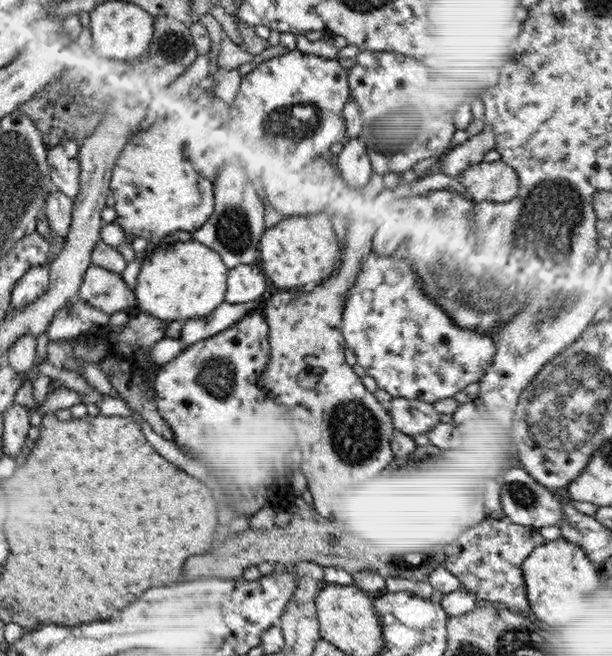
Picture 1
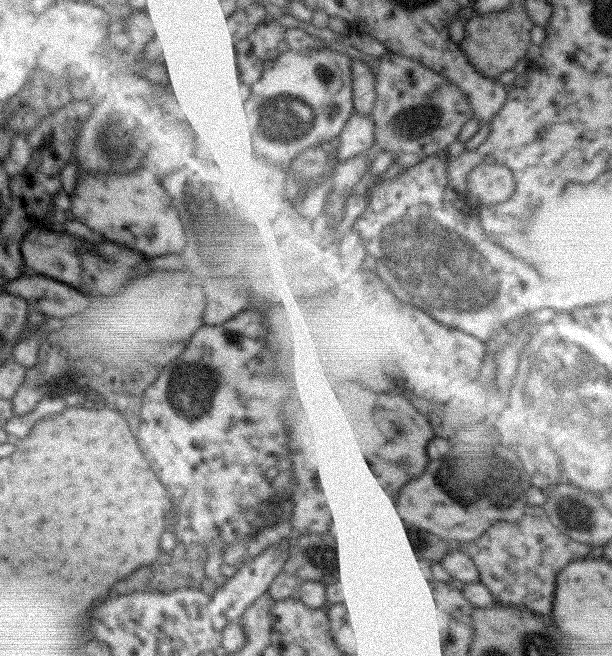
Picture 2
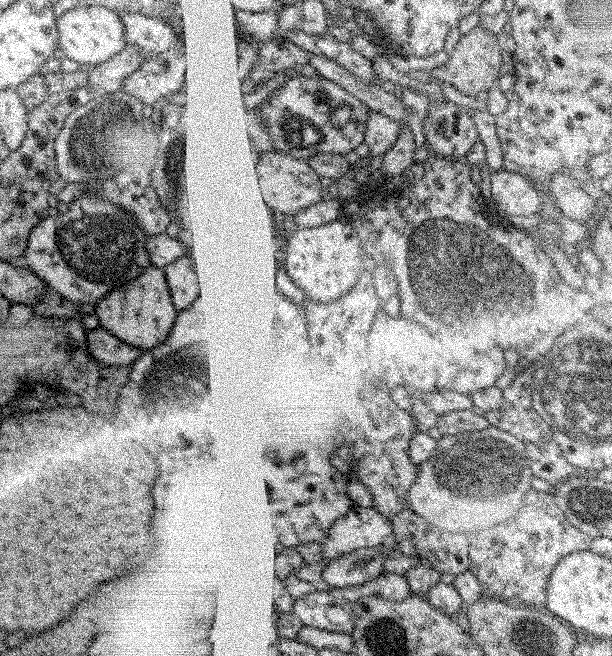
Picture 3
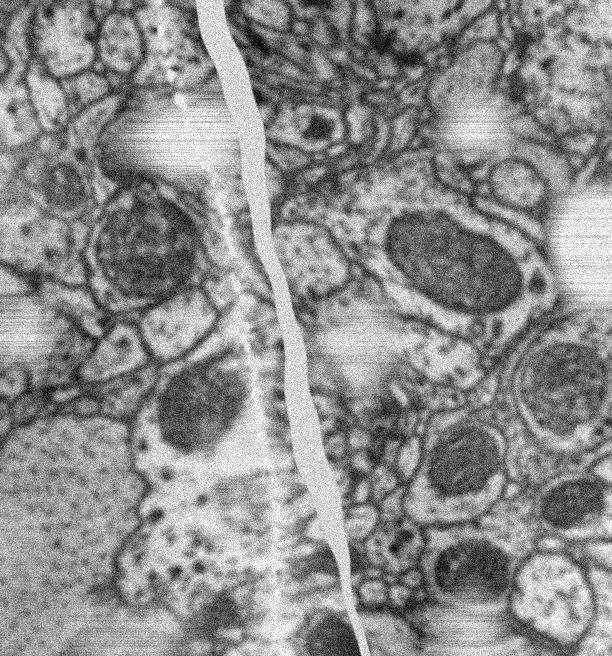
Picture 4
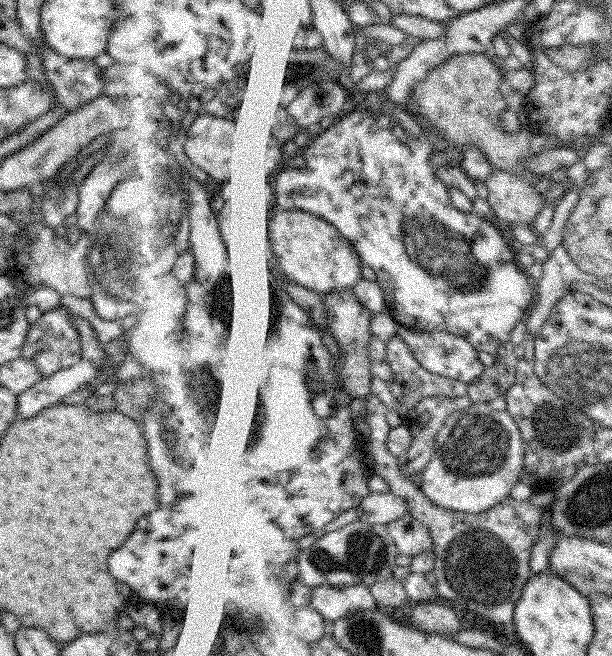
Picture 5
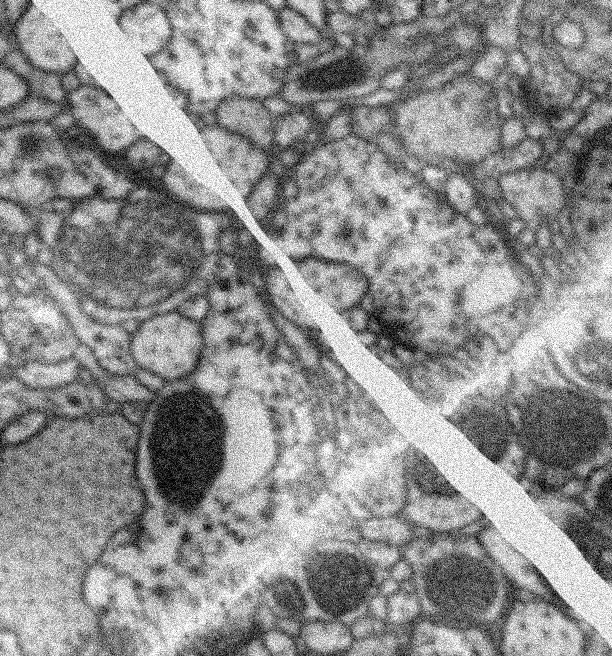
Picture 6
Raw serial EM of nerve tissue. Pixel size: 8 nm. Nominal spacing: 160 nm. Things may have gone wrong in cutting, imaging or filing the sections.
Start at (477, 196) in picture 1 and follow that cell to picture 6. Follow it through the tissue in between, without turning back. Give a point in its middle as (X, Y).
(538, 195)

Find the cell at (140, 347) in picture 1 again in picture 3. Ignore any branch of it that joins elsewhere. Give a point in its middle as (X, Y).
(48, 350)

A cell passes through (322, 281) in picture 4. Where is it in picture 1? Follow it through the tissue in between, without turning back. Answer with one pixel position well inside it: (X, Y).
(297, 255)

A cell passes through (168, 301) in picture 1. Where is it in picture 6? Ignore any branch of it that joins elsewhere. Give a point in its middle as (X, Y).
(166, 344)

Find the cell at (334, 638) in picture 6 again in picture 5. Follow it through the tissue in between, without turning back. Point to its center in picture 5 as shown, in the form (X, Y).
(330, 602)

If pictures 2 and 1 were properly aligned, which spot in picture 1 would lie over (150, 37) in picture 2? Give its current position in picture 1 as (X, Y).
(201, 36)

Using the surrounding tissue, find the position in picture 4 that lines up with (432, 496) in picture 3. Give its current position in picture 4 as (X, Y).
(411, 496)

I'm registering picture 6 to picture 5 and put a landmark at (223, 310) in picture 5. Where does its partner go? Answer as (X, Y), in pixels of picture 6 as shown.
(240, 344)

